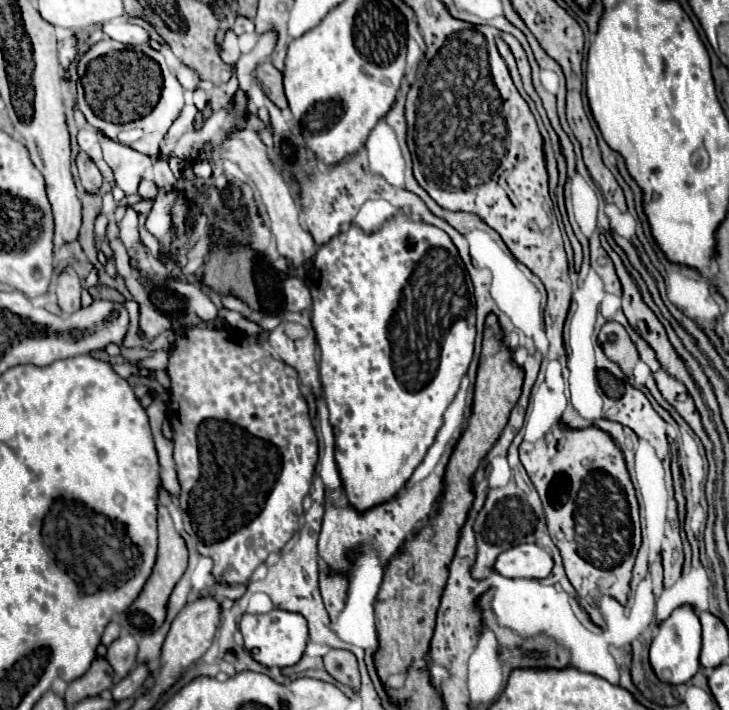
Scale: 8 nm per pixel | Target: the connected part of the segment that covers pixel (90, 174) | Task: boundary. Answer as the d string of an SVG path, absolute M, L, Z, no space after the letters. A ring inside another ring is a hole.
M84 152L78 154L76 164L80 170L80 182L82 182L82 188L86 190L86 194L98 194L102 190L102 176L98 176L96 164Z

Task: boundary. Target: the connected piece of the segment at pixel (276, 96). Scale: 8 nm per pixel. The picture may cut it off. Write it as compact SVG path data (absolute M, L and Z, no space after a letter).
M266 62L266 64L258 64L256 78L260 80L260 86L266 92L266 96L278 108L286 110L288 102L286 102L286 94L284 94L284 84L282 84L282 72L278 68L274 68L270 62Z

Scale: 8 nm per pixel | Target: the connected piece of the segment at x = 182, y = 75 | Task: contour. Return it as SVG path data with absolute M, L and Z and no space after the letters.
M180 64L180 70L176 70L176 78L186 90L194 90L194 88L200 86L200 76L192 68L188 68L184 64Z

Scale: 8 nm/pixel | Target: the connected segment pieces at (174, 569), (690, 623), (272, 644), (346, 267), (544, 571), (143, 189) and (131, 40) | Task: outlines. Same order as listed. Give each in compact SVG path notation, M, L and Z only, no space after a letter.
M158 506L158 542L160 542L160 550L158 550L158 560L156 560L156 570L152 570L152 578L148 578L140 598L136 598L136 602L128 608L128 622L140 630L140 632L154 632L162 626L162 622L166 620L166 604L168 598L176 586L176 582L180 580L180 576L184 574L186 566L188 566L188 548L184 538L174 530L172 518L166 510L166 506Z
M692 606L676 608L660 626L658 634L652 640L650 648L650 664L656 676L668 684L684 684L688 682L700 668L700 620Z
M274 608L268 614L244 614L240 622L240 632L244 636L244 646L248 648L248 652L268 668L294 666L302 658L308 642L308 628L304 616L280 608Z
M396 212L376 232L366 234L362 228L352 224L346 232L340 232L330 242L322 244L314 258L314 276L310 282L310 290L312 290L312 328L316 334L316 342L320 346L320 380L322 380L324 398L330 410L330 424L334 428L334 440L336 440L334 454L336 454L338 470L344 482L344 492L348 502L352 502L356 510L368 510L376 506L376 502L388 502L388 498L394 498L404 488L404 484L408 482L416 466L422 462L428 448L432 446L444 422L442 416L446 408L450 406L450 402L454 400L460 388L462 376L468 372L476 338L472 280L464 268L464 262L454 242L444 230L426 222L416 222L406 212Z
M520 544L506 550L496 560L494 568L508 578L546 578L552 572L552 556L538 544Z
M142 178L138 187L138 193L142 199L152 199L157 195L158 189L154 183L145 181Z
M120 18L104 24L104 30L106 30L106 34L108 34L110 38L120 40L120 42L124 42L124 44L132 44L132 46L136 46L136 44L146 44L146 42L150 40L150 36L148 36L148 32L146 32L144 28L134 26L134 24L128 24L128 22L120 20Z

